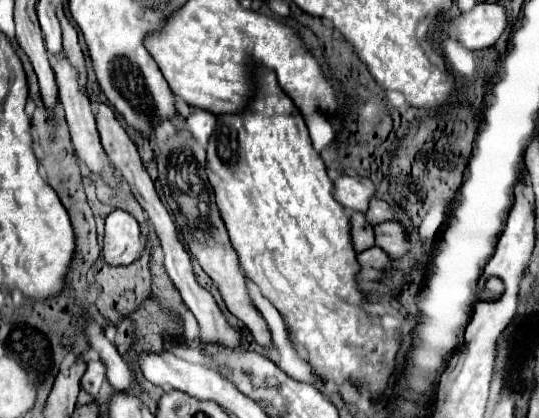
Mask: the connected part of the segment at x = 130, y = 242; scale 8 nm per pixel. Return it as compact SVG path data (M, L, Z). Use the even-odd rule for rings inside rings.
M115 210L105 220L103 258L111 266L131 264L145 252L141 228L127 210Z

